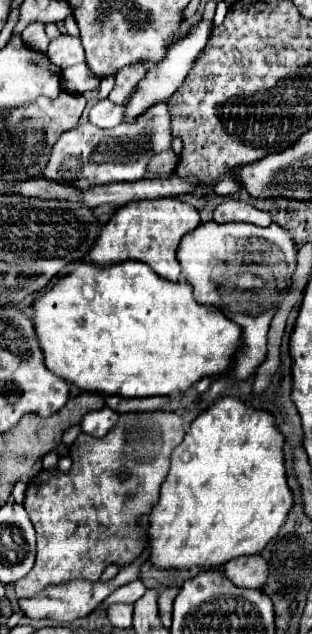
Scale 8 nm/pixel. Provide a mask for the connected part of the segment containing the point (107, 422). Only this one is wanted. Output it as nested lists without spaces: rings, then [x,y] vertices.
[[[104,408],[104,410],[96,410],[92,414],[86,414],[84,420],[80,422],[80,426],[90,436],[104,436],[108,430],[112,430],[118,424],[118,418],[120,418],[118,412]]]

